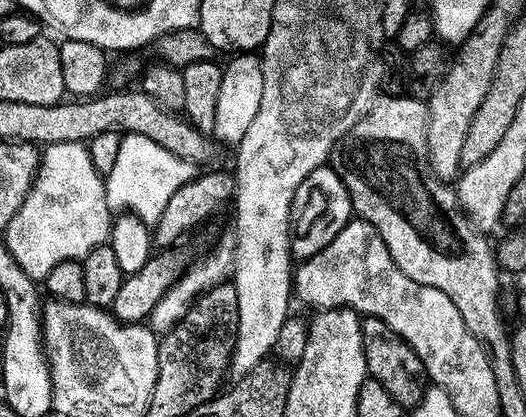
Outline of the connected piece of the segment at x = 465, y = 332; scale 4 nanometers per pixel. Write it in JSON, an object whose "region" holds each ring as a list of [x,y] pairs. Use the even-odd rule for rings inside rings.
{"region":[[[353,218],[340,230],[338,237],[326,245],[326,249],[303,260],[295,268],[294,295],[297,300],[300,298],[302,302],[309,303],[312,309],[347,309],[361,317],[381,319],[410,344],[414,353],[418,353],[429,380],[441,391],[455,393],[471,385],[472,375],[491,372],[492,360],[485,344],[476,339],[470,329],[466,329],[466,321],[462,321],[462,313],[458,313],[454,301],[450,301],[450,297],[438,289],[410,281],[410,277],[406,277],[406,273],[394,265],[374,225],[365,219]]]}

